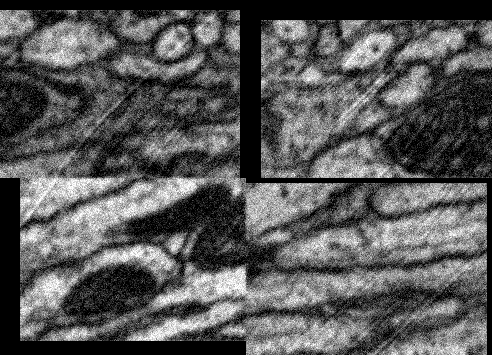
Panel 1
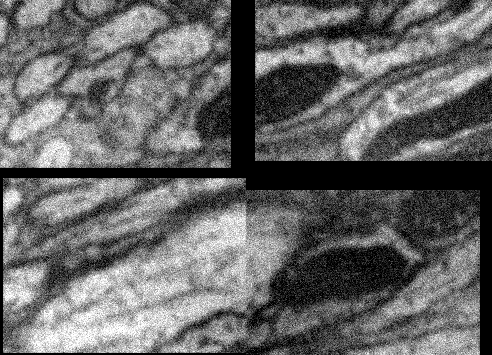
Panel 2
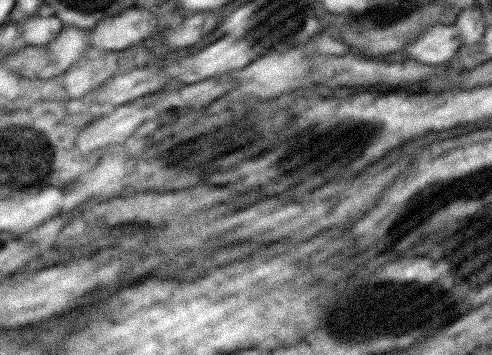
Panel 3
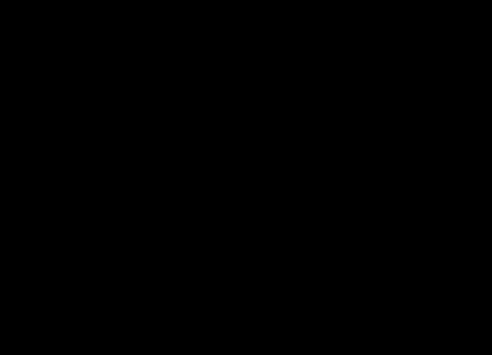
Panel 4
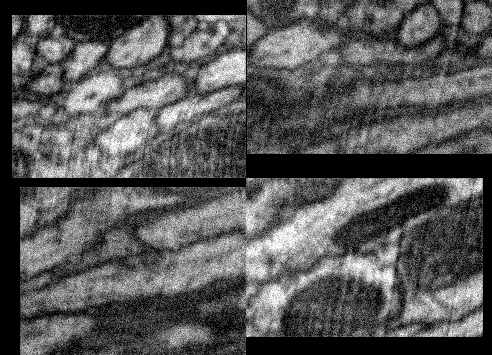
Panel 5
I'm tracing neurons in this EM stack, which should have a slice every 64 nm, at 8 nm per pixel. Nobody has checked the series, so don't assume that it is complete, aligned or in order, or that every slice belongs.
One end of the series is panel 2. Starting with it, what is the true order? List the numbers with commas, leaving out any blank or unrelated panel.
2, 3, 5, 1

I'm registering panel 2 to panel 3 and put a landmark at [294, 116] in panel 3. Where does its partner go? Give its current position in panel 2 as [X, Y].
[214, 78]

